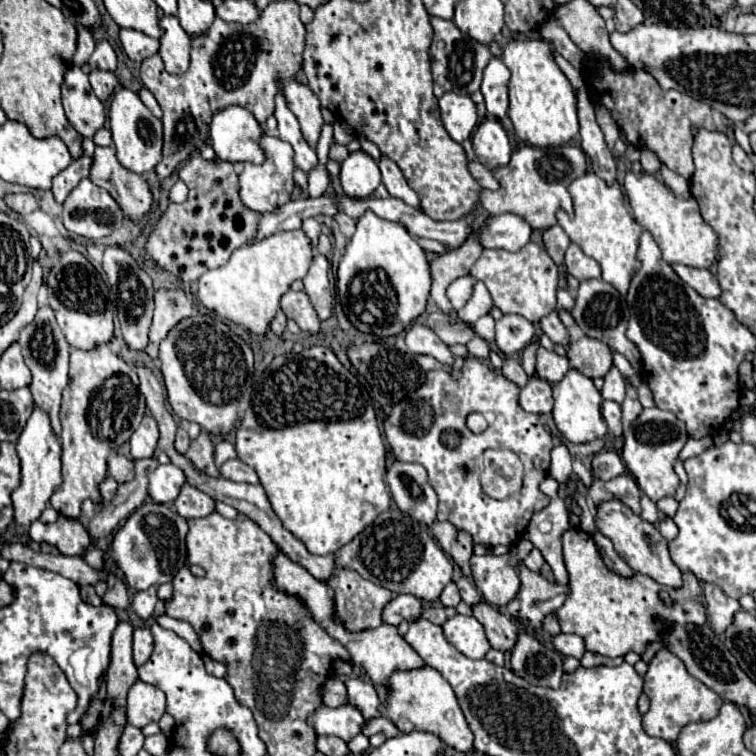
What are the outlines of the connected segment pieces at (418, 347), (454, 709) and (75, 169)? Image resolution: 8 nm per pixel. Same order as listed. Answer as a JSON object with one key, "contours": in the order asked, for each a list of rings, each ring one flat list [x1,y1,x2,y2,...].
{"contours":[[[412,323,406,329,406,347,410,353,414,355,432,355,436,357,440,363,452,363,452,353,448,349,448,345,444,345,440,341,440,337,426,325,420,323]],[[422,667,416,671,396,671,390,679,388,699,382,713,392,719,392,723,402,731,410,733,414,729,438,735,448,747,468,753,472,749,472,731,462,715,456,695,450,683,432,667]],[[82,155,78,159,74,159,64,171,60,171,54,181,52,181,52,193,56,197,58,203,64,203,64,199,68,197,68,193,84,179,88,177,90,173,90,165,92,165,92,159]]]}

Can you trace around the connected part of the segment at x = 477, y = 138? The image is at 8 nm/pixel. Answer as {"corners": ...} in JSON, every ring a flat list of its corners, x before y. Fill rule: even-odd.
{"corners":[[488,115,474,131,472,135,472,145,474,145,474,151,480,159,480,163,484,167,488,167,490,171,496,171,498,167,502,165,508,165,510,161,510,141,508,141,508,135,502,127,502,123]]}

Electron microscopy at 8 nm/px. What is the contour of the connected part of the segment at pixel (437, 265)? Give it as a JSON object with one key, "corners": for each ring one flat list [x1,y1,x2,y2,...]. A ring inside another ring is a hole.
{"corners":[[474,229,474,235,470,235,470,239,460,249,452,249,442,257,436,255,430,259,430,273,432,273,430,297,434,299,434,303,442,313,448,315,452,311,452,305,446,297,446,287,454,279,468,275,470,267,476,263,480,253,482,253,482,247,478,243,478,233]]}

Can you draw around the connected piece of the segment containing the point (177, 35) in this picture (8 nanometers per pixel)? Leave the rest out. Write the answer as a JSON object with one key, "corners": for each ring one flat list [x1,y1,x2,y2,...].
{"corners":[[164,15,160,19,164,35,160,39,160,57,168,73,184,73,190,65,190,35,180,27,178,17]]}

